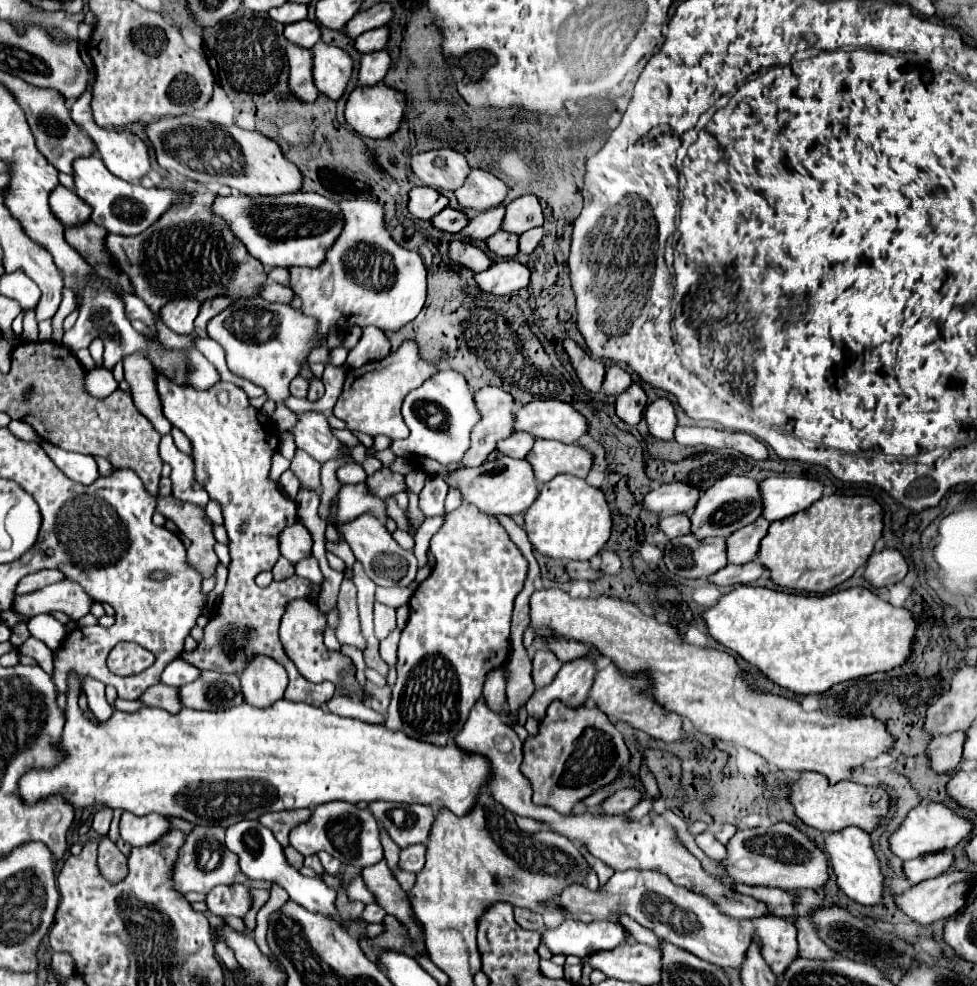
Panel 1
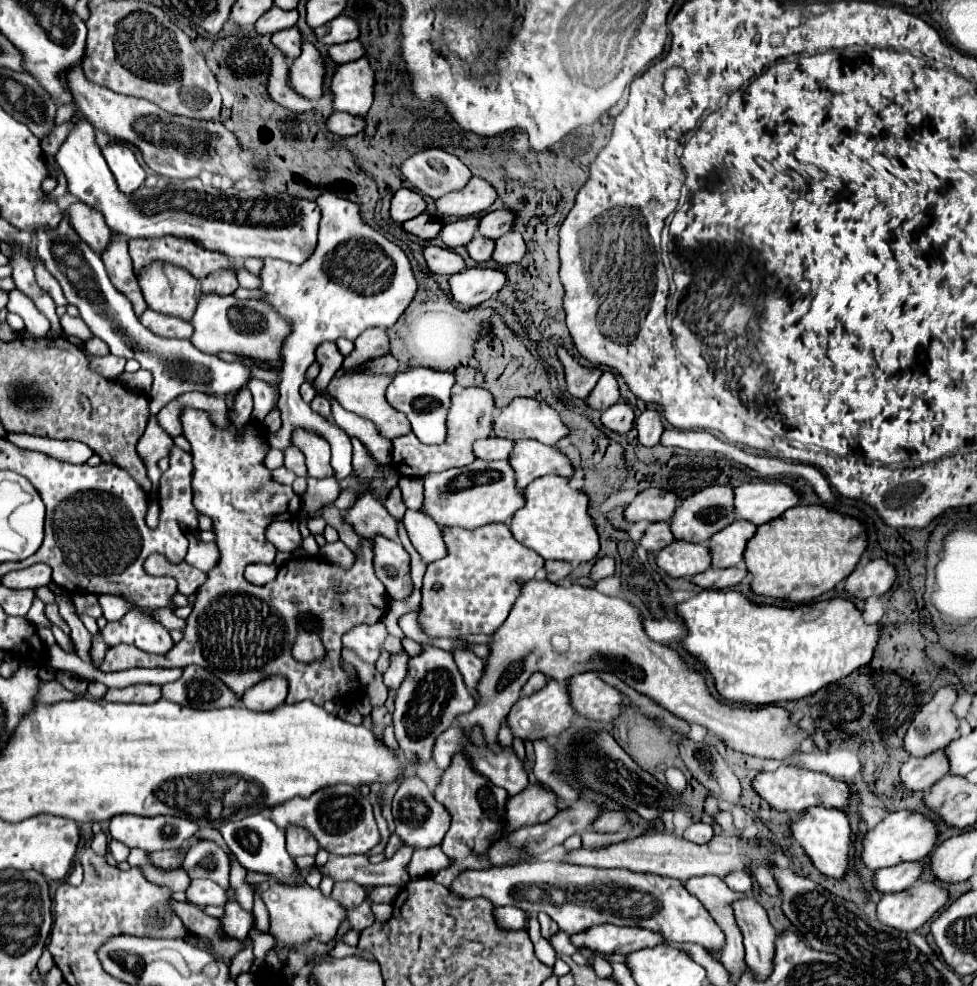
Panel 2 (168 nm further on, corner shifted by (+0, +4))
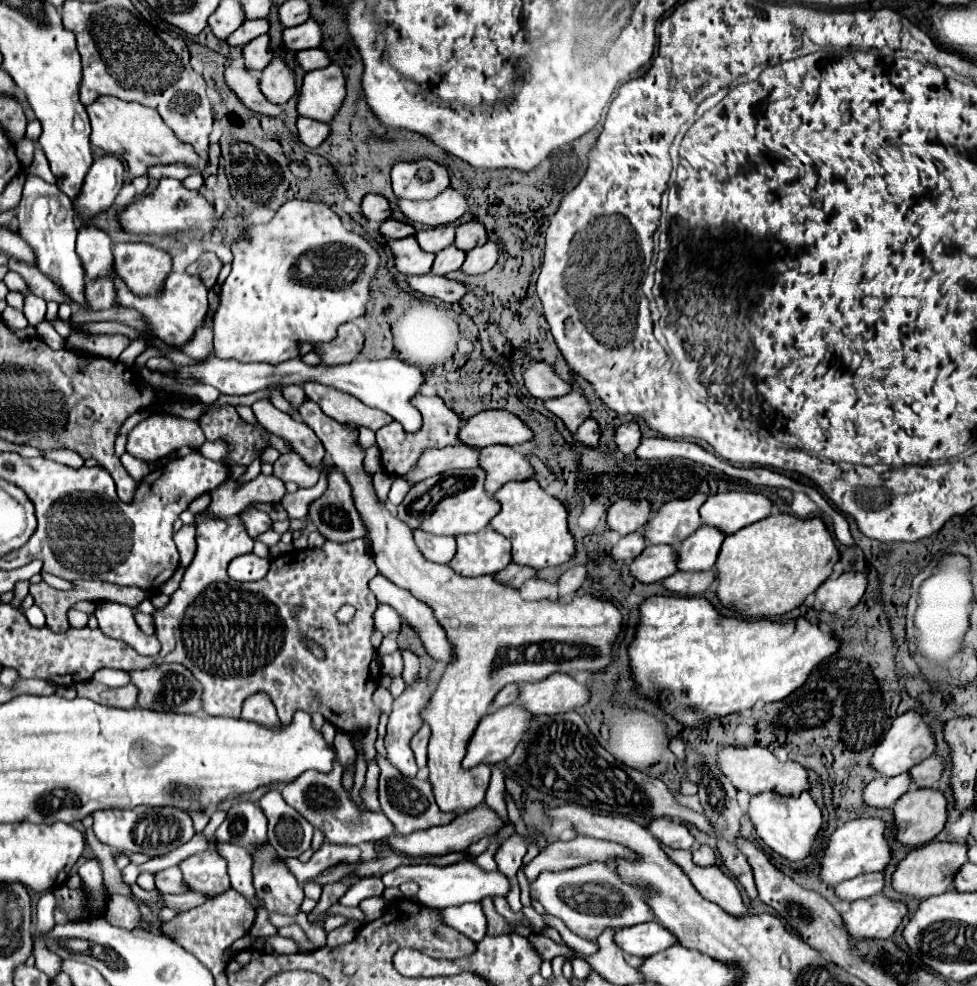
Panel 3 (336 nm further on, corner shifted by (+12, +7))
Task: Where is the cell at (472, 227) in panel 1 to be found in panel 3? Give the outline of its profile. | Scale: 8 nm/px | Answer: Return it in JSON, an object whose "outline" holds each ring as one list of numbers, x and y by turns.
{"outline":[[444,225,444,227,426,227,420,229,416,235,418,245,426,253,438,253,444,247,454,243,454,225]]}

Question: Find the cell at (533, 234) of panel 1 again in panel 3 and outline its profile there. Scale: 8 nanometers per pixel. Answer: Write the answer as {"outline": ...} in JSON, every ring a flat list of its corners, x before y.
{"outline":[[488,241,466,253,466,259,460,271,464,271,466,275,480,275,490,271,496,261,498,261,498,245,494,241]]}

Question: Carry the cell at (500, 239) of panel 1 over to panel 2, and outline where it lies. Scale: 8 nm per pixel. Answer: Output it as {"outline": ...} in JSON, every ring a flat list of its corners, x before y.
{"outline":[[474,236,466,248,468,248,468,254,476,262,488,262,488,260,492,260,492,250,496,248,496,242,490,238,484,238,484,236]]}

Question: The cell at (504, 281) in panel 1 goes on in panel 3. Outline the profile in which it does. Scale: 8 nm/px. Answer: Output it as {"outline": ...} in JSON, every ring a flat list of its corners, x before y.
{"outline":[[410,275,406,277,408,287,414,289,416,293,422,293,426,297,436,297,444,303,456,303,466,295,466,287,462,283,450,281,440,275]]}

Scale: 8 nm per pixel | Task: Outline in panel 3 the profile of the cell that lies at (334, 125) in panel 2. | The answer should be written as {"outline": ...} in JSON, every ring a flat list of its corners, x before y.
{"outline":[[298,117,296,119,296,129,298,129,300,143,304,143,310,149,318,147,330,133,326,123,320,123,320,121,314,121,314,119,306,119,306,117]]}

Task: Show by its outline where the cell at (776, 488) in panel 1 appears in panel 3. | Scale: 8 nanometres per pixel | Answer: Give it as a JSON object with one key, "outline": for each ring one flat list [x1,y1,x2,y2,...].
{"outline":[[728,491,710,495,700,507,700,517,704,525,716,527,718,531,732,535,742,527,768,517,770,511,772,501,760,493]]}

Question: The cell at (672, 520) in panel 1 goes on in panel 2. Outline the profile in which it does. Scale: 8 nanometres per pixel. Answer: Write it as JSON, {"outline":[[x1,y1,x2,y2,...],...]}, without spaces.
{"outline":[[654,522,648,526,648,530,644,532,644,536,640,538,640,546,648,552,658,552,664,546,672,544,672,530,668,526,668,522]]}

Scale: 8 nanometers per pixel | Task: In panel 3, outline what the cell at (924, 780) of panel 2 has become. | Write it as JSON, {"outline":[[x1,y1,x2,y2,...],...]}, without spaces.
{"outline":[[902,773,896,777,878,777,864,787,862,791,864,805,876,807,876,809,890,809,892,803,896,803,896,799,900,799,900,795,908,791,910,783,912,781,908,773]]}

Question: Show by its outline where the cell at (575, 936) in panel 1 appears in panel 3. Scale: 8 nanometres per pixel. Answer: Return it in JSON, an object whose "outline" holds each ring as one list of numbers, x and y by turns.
{"outline":[[648,921,648,923,640,923,636,927,620,929,620,931,616,931,614,941,626,953,642,957,642,959,646,959,648,955,656,955,678,943,678,939,666,927,662,927,658,921]]}

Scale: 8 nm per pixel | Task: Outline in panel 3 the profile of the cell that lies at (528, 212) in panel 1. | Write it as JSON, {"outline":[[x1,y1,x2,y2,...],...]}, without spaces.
{"outline":[[468,221,456,227,456,249,470,251,472,247,478,247,482,243,486,243,486,229,478,221]]}

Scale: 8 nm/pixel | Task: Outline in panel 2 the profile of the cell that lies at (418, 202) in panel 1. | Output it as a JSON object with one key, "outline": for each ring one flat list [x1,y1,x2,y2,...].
{"outline":[[402,188,394,194,392,198,392,206,390,206,390,216,396,222,406,222,410,218,416,218,418,214,422,214,426,210,426,202,422,198,420,192,410,190,410,188]]}

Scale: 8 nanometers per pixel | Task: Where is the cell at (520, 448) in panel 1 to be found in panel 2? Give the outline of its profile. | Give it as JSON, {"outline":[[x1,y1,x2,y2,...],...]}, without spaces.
{"outline":[[484,438,484,440,476,440,474,442,474,456,482,458,482,460,506,460,510,450,512,450,512,440,508,438]]}

